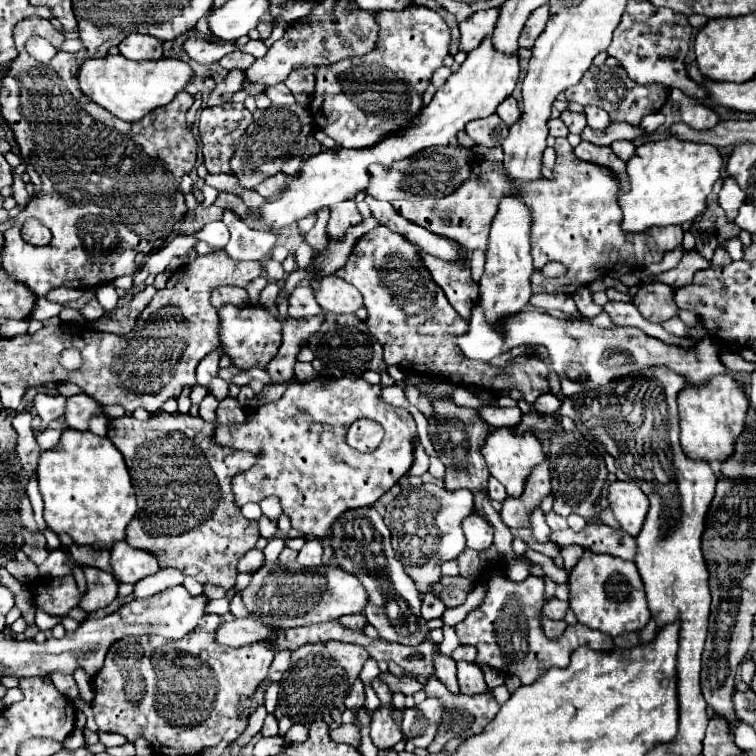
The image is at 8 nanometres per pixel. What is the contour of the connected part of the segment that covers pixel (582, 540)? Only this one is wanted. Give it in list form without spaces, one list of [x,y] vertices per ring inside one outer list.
[[[588,523],[580,533],[572,529],[554,531],[552,541],[558,545],[578,543],[594,553],[610,553],[614,557],[628,561],[634,559],[636,553],[636,537],[622,533],[622,529],[612,529],[608,525],[596,525],[596,523]]]

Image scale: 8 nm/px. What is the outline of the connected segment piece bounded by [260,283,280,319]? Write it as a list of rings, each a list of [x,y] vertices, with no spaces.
[[[268,283],[268,285],[260,291],[260,303],[268,305],[268,309],[270,309],[278,319],[280,319],[280,315],[278,315],[278,311],[276,311],[276,307],[274,307],[274,299],[276,299],[278,291],[280,291],[280,287],[278,287],[276,283]]]

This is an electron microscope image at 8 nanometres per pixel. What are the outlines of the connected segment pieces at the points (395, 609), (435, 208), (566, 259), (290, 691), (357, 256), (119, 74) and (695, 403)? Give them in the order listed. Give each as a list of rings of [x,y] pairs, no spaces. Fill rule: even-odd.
[[[360,507],[346,511],[332,525],[332,549],[334,561],[354,573],[366,587],[370,599],[364,609],[368,623],[372,623],[380,637],[386,641],[396,641],[408,647],[416,647],[428,639],[426,619],[420,615],[420,595],[414,581],[404,571],[404,565],[396,559],[390,545],[390,531],[382,521],[382,515],[374,507]]]
[[[474,157],[470,181],[466,181],[458,191],[450,193],[448,197],[430,199],[430,201],[394,201],[392,205],[402,217],[406,217],[416,225],[422,225],[446,239],[452,239],[458,245],[466,245],[468,251],[474,249],[484,251],[488,243],[490,221],[496,215],[496,207],[502,195],[506,195],[506,175],[502,165]],[[492,201],[494,201],[494,213],[492,213]]]
[[[566,137],[556,139],[556,167],[554,167],[554,181],[538,181],[532,185],[526,185],[526,195],[524,201],[532,211],[532,257],[534,257],[534,275],[532,275],[532,291],[534,293],[566,293],[572,295],[578,291],[578,287],[588,285],[596,281],[598,277],[604,277],[612,273],[614,265],[624,263],[630,269],[638,269],[650,263],[660,263],[666,251],[672,251],[682,243],[682,227],[672,225],[672,227],[662,227],[662,229],[646,229],[646,233],[626,233],[622,229],[622,209],[618,205],[618,191],[620,191],[620,181],[614,175],[612,169],[604,165],[596,165],[590,161],[582,161],[574,155],[570,143]],[[548,261],[562,261],[568,269],[568,273],[560,279],[548,279],[542,277],[540,269]]]
[[[328,641],[328,643],[314,643],[302,645],[302,649],[292,651],[290,669],[284,673],[280,681],[280,707],[292,717],[296,723],[310,727],[316,719],[328,715],[334,707],[342,707],[346,695],[350,693],[350,685],[358,679],[358,673],[368,659],[368,653],[362,645],[342,643],[342,641]]]
[[[380,225],[358,241],[346,265],[334,275],[352,283],[362,293],[368,311],[368,331],[384,347],[386,365],[398,365],[418,375],[450,381],[454,385],[484,385],[482,379],[486,375],[475,373],[480,361],[464,357],[454,345],[454,337],[466,333],[470,323],[458,317],[442,289],[420,263],[410,241]]]
[[[106,55],[102,59],[88,59],[80,67],[80,89],[118,119],[140,121],[152,109],[168,105],[176,93],[184,91],[192,77],[192,67],[180,59],[160,57],[154,61],[130,61],[122,55]]]
[[[718,375],[702,387],[686,385],[678,393],[680,411],[680,443],[682,451],[690,459],[698,461],[726,461],[734,451],[734,441],[742,435],[748,411],[748,391],[738,387],[738,383],[728,375]]]

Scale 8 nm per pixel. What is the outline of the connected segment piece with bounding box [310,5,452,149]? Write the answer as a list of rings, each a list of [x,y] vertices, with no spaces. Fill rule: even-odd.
[[[408,5],[408,9],[400,11],[380,11],[374,13],[374,19],[378,21],[376,49],[372,49],[366,57],[350,57],[346,61],[316,69],[316,89],[310,101],[310,111],[314,117],[324,117],[324,125],[320,129],[340,147],[370,147],[378,143],[382,135],[406,127],[410,117],[422,109],[422,93],[426,91],[434,71],[442,67],[442,61],[448,55],[452,31],[440,13],[428,7]]]

